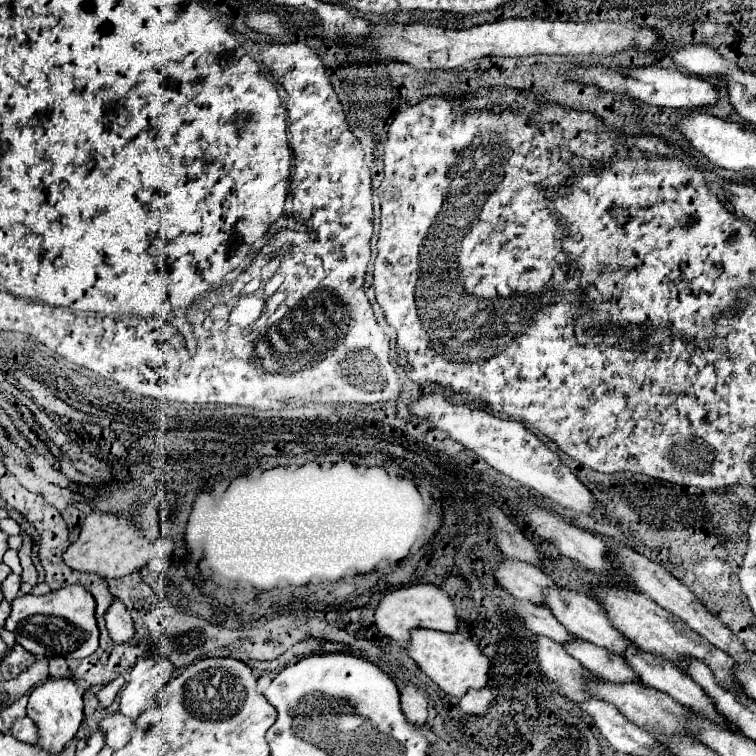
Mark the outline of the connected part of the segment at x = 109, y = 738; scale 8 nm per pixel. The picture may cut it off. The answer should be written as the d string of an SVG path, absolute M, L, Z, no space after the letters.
M108 714L106 718L100 720L100 728L104 730L106 746L110 746L112 750L118 750L128 744L134 728L134 720L124 714Z

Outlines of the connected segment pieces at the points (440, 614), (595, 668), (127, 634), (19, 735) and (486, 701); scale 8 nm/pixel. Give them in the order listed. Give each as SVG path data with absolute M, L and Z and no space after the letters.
M416 584L416 586L398 588L380 600L380 604L376 608L376 628L392 640L408 642L412 628L456 632L458 616L456 616L452 598L444 590L436 588L434 584Z
M576 638L568 644L564 644L564 648L570 656L580 660L584 668L594 672L602 680L618 682L618 684L620 682L640 682L636 672L626 664L626 660L622 656L610 654L604 648L596 646L596 644L590 644L586 640Z
M118 598L112 602L112 606L108 608L104 618L106 618L106 628L110 632L110 638L116 644L126 644L126 642L132 640L132 636L134 636L134 622L132 622L126 606Z
M24 716L24 718L18 718L12 726L10 726L10 734L20 740L20 742L28 742L28 744L34 744L36 742L36 726L34 722Z
M482 688L482 690L468 690L464 698L460 698L458 706L462 712L466 714L486 714L488 708L490 708L490 702L492 702L492 694L488 688Z

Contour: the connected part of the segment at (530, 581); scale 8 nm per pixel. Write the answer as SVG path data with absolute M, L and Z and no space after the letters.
M502 560L496 564L494 572L498 584L506 588L518 600L528 600L536 606L546 606L546 594L558 584L548 578L540 568L518 562L518 560Z

